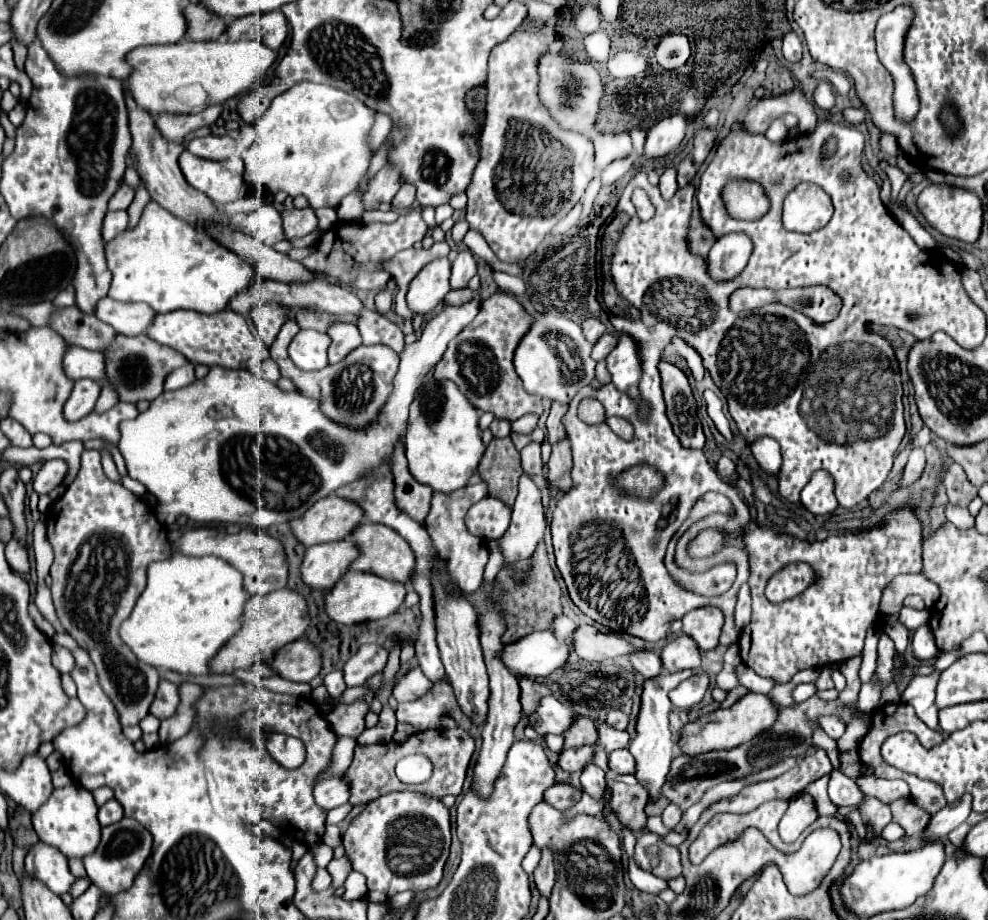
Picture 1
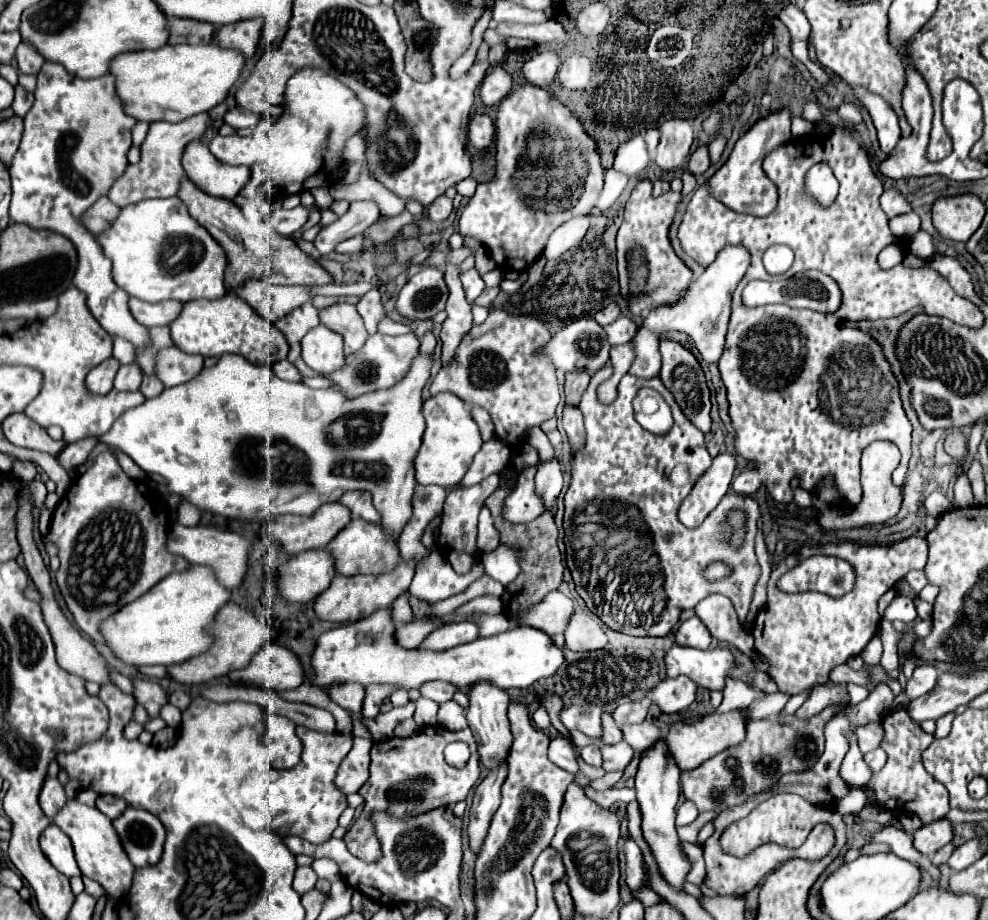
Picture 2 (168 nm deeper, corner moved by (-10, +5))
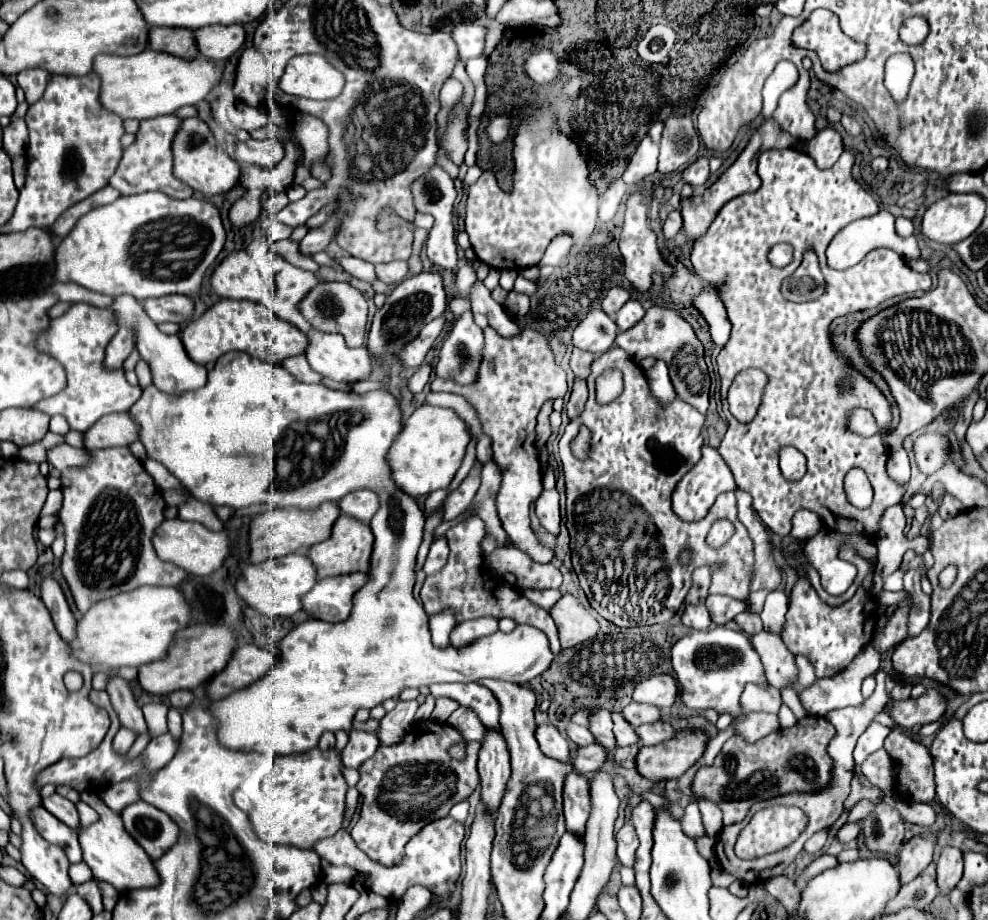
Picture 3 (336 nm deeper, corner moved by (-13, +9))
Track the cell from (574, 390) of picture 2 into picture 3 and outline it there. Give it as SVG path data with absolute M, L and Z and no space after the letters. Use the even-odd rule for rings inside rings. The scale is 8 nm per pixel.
M574 349L572 359L570 359L570 369L574 371L576 377L586 379L590 375L590 365L594 361L594 355L590 351L582 351L582 349Z

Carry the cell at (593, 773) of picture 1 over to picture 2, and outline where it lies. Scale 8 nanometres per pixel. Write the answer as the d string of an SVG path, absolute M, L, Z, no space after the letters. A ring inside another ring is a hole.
M595 745L583 747L583 749L581 749L581 759L583 759L587 765L591 765L591 767L601 767L601 765L603 765L601 751L599 751Z

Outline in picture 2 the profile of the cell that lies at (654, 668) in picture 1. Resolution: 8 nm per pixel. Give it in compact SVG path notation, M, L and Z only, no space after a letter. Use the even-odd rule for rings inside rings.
M671 647L665 655L665 673L667 677L687 675L695 683L707 689L723 689L725 675L735 667L735 661L727 649L685 649Z

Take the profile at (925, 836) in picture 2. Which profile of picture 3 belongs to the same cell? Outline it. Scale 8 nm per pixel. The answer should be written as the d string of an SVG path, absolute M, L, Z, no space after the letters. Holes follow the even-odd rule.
M930 835L914 837L908 843L904 843L898 859L900 885L906 885L912 879L916 879L932 863L934 847L936 847L936 837Z

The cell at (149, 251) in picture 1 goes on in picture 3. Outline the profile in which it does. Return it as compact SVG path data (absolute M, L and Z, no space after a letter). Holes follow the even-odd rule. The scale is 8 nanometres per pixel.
M148 191L132 197L120 197L110 205L96 207L78 219L70 235L66 235L54 251L54 279L72 281L82 287L106 295L132 295L136 301L148 297L162 297L170 293L190 295L202 285L206 269L222 251L226 231L222 227L220 211L204 199L172 199L160 191Z

